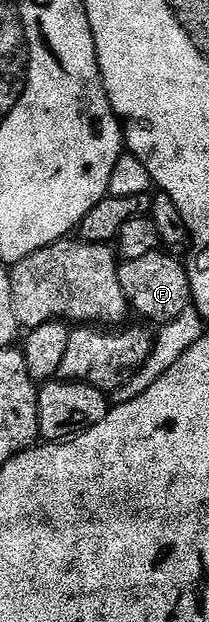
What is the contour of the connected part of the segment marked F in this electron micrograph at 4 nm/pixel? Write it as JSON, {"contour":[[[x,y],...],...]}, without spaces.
{"contour":[[[156,251],[149,255],[144,255],[141,259],[132,261],[123,261],[119,266],[119,278],[121,279],[121,291],[125,291],[125,299],[132,310],[135,309],[144,317],[142,320],[155,321],[156,326],[169,323],[181,315],[181,311],[192,308],[191,299],[191,275],[186,264],[182,265],[178,256],[172,255],[166,251]]]}

